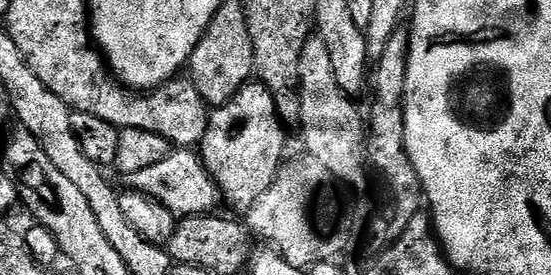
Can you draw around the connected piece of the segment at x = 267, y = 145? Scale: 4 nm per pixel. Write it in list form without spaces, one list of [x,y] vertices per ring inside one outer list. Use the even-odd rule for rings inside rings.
[[[258,80],[243,86],[223,106],[212,109],[207,131],[201,143],[201,157],[219,185],[219,193],[242,212],[250,210],[258,197],[274,182],[275,174],[284,161],[284,123],[275,107],[275,97]]]

